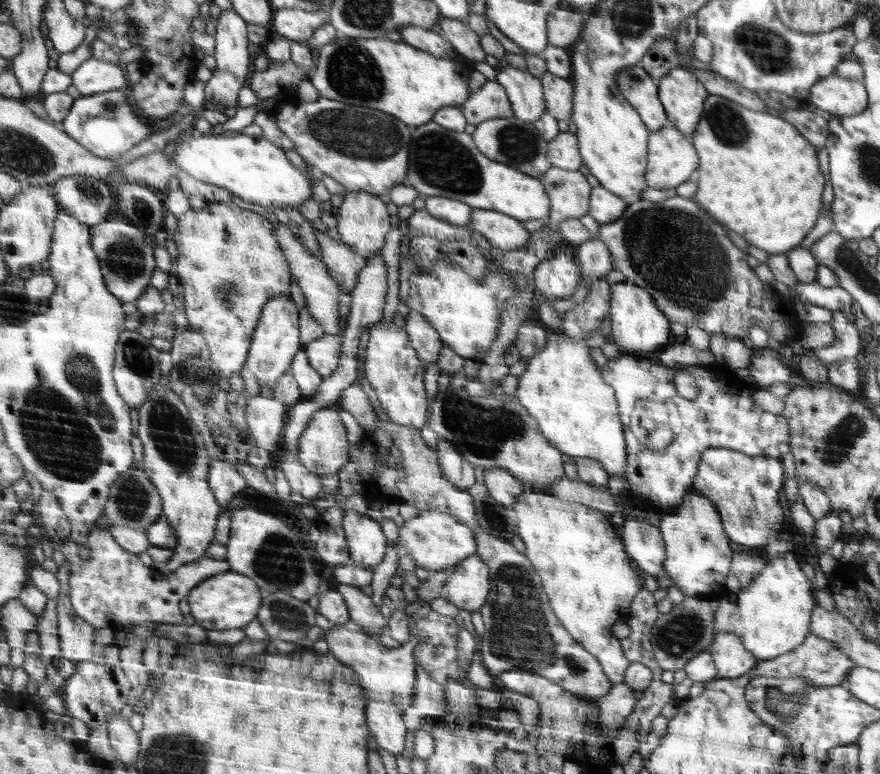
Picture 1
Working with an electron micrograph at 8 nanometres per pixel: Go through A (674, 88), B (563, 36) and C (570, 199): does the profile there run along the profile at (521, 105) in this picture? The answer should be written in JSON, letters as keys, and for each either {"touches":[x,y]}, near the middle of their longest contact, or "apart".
{"A":"apart","B":"apart","C":"apart"}

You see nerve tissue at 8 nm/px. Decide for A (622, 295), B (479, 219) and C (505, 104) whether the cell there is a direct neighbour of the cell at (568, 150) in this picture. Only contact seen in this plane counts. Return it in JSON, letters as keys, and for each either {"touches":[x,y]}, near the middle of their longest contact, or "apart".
{"A":"apart","B":"apart","C":"apart"}

